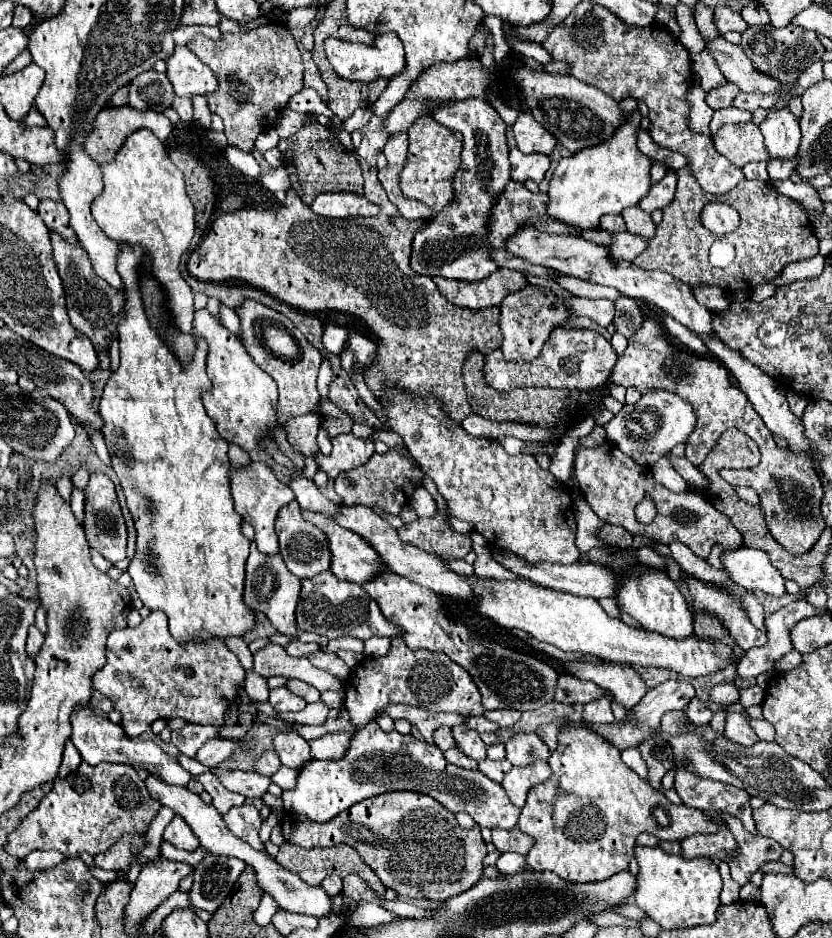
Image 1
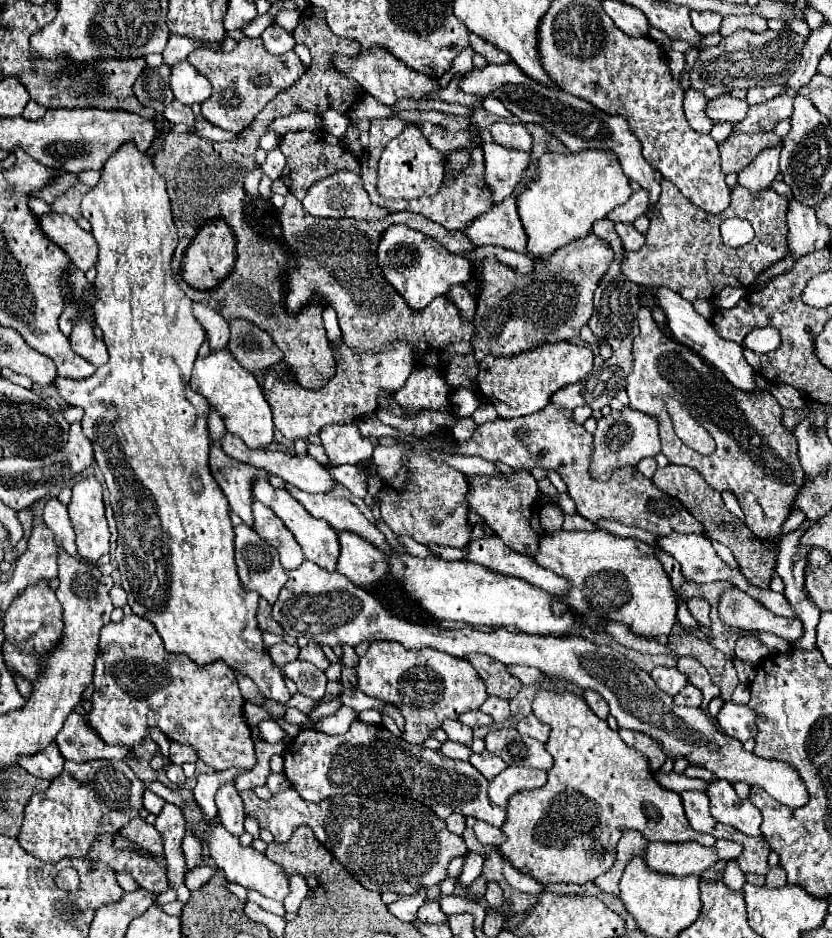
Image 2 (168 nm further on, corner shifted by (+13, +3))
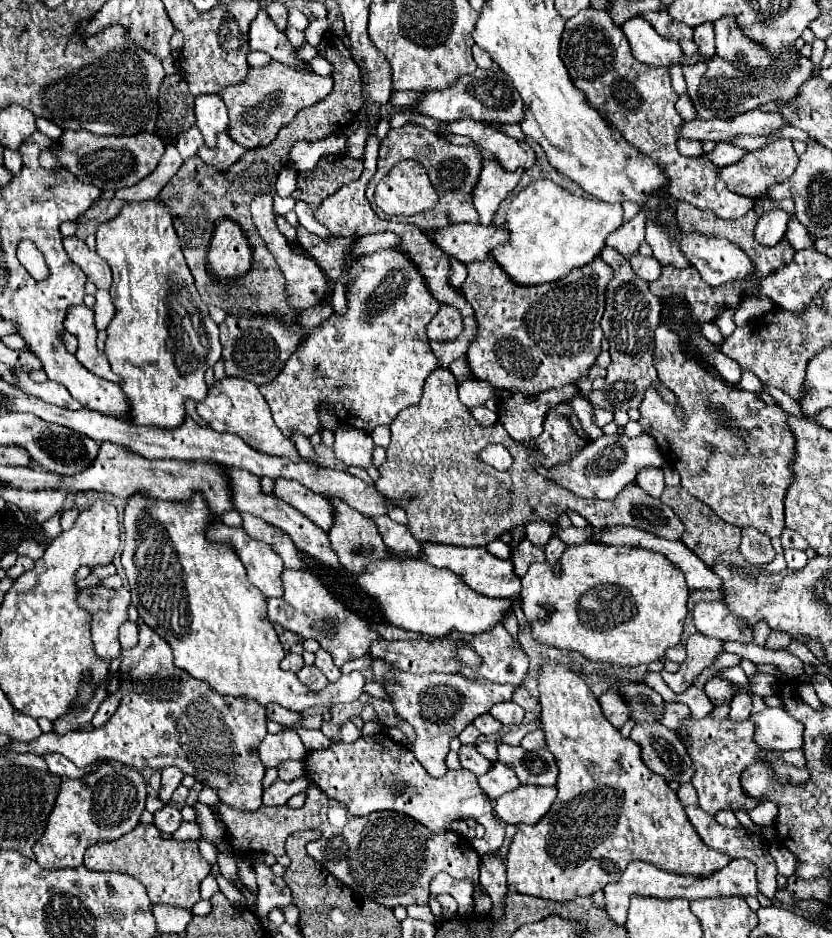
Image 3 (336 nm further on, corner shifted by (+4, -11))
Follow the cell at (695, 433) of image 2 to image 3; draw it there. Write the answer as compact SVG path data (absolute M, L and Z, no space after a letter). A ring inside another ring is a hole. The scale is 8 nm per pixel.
M608 246L602 250L602 260L614 270L612 280L608 282L606 290L606 310L602 316L602 330L604 338L610 342L610 356L612 362L608 366L608 376L604 380L602 390L594 390L590 394L592 408L606 408L606 410L630 410L638 408L644 400L644 394L650 386L654 386L660 398L668 404L674 404L674 394L658 382L656 368L652 364L652 350L654 350L654 330L660 324L662 304L660 298L650 292L648 282L642 282L630 268L628 260L622 258L616 250Z

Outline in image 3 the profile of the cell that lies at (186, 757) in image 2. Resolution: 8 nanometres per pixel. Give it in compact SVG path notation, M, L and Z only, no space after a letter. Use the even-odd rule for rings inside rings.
M162 768L162 788L160 788L160 792L158 792L158 798L160 798L164 804L170 802L170 796L172 796L172 792L178 788L182 776L184 776L184 772L178 770L178 768Z

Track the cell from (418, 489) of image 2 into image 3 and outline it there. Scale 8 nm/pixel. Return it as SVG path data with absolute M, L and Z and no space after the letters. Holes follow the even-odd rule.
M438 368L426 380L422 400L418 404L402 410L398 414L398 418L390 424L390 430L392 430L392 442L386 450L384 464L378 468L380 478L376 480L376 488L382 490L394 502L402 502L402 510L408 514L408 520L410 520L408 528L418 542L446 542L452 546L486 546L492 540L500 538L500 534L512 532L518 526L526 526L530 520L544 520L544 522L552 524L552 520L556 522L558 516L568 510L584 516L588 520L588 524L596 530L604 530L604 528L620 524L620 526L634 526L640 530L648 530L662 538L680 540L680 536L682 536L682 522L678 522L678 516L666 504L662 504L658 498L652 498L650 494L646 494L636 482L626 486L624 492L620 492L618 498L614 498L614 500L586 502L584 498L574 498L574 494L570 494L568 490L562 490L558 484L550 482L548 478L542 478L536 472L536 468L530 462L532 450L540 450L542 466L554 466L554 462L566 460L574 450L582 448L588 442L586 432L582 430L576 414L572 412L572 408L568 404L550 408L544 418L544 432L534 442L534 448L530 448L530 446L524 448L524 446L518 446L516 442L510 442L510 438L500 422L496 422L492 426L480 426L474 420L474 416L470 414L470 410L460 402L456 378L450 374L450 370ZM488 444L502 444L508 448L508 452L512 454L512 460L514 460L508 470L500 472L476 458L478 452L484 450L484 446L488 446ZM406 492L414 494L414 500L416 500L414 504L406 506L406 500L404 500Z

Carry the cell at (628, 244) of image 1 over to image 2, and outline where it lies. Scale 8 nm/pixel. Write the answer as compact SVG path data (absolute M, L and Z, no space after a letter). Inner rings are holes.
M595 234L573 240L573 244L559 248L547 260L535 262L535 270L529 276L517 274L497 258L485 258L485 268L473 274L483 284L475 310L475 358L481 362L487 354L513 356L537 344L577 336L593 314L593 294L613 258L611 246Z

